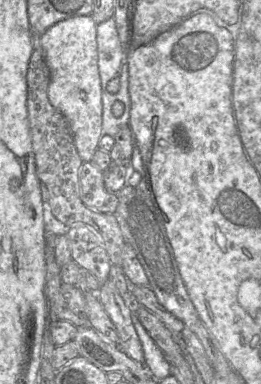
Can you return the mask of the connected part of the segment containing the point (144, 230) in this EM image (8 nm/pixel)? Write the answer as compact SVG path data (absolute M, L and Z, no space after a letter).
M126 187L118 193L119 204L115 216L118 220L125 242L130 244L147 275L149 287L155 293L159 303L187 326L200 320L190 299L187 288L177 264L169 241L165 222L156 206L152 192L142 192L135 187Z

